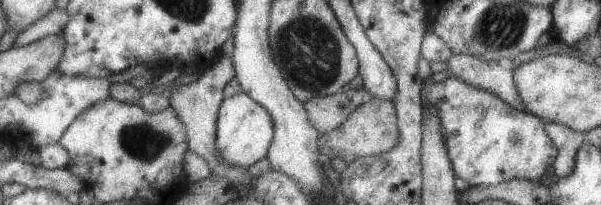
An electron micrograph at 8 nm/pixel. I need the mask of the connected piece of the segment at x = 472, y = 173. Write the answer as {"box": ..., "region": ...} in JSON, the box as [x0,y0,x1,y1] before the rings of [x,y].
{"box":[422,76,558,186],"region":[[[450,76],[436,82],[432,78],[423,81],[422,100],[424,107],[437,110],[447,153],[455,174],[466,180],[469,186],[497,185],[512,179],[528,179],[542,184],[540,178],[546,174],[558,156],[558,149],[546,134],[545,121],[532,113],[526,113],[510,106],[496,94],[470,86],[458,77]]]}

